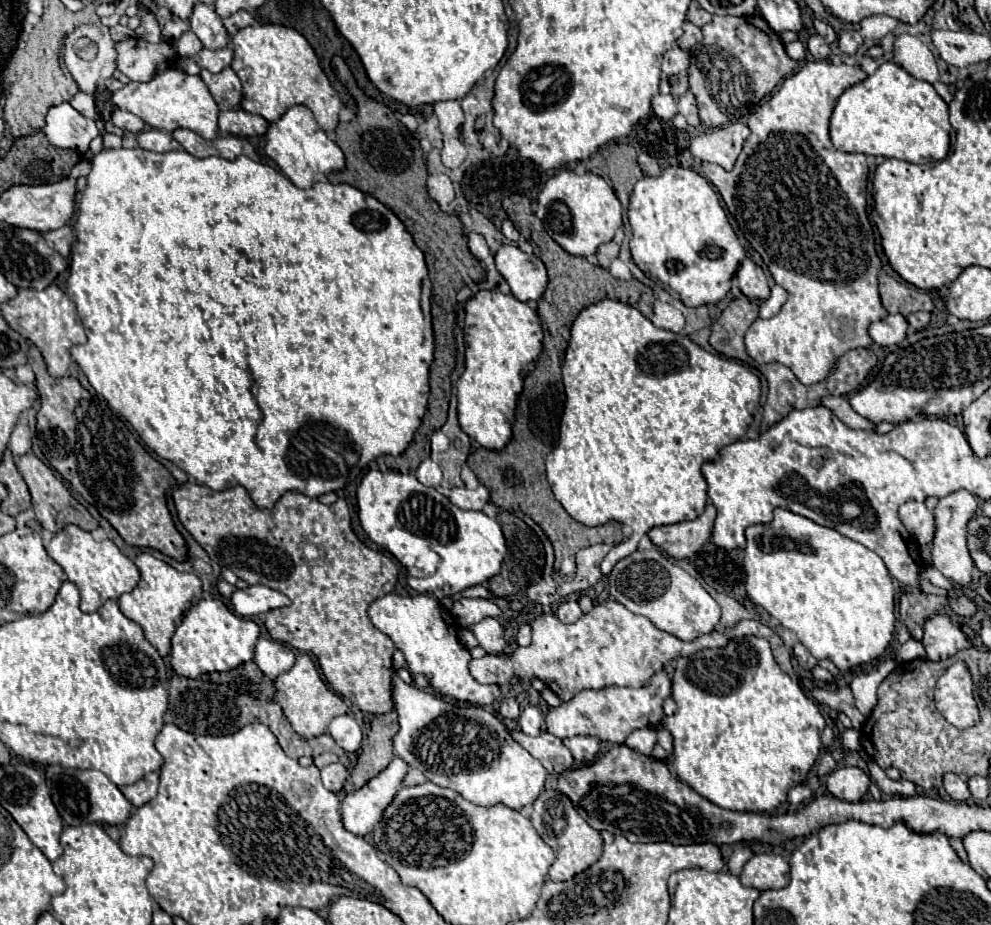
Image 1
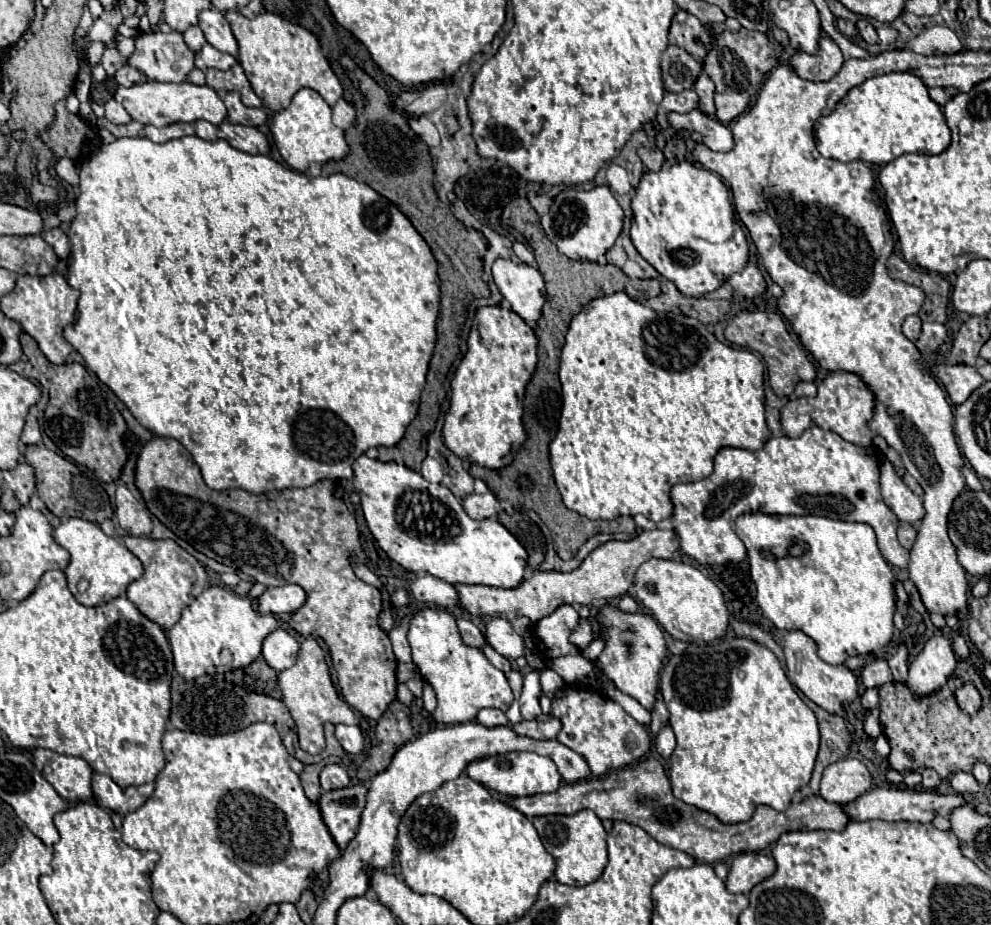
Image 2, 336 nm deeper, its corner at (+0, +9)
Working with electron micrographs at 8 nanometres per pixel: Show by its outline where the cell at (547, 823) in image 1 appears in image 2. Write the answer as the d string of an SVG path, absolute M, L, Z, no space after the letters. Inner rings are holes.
M590 809L576 815L542 815L532 819L544 847L556 859L556 879L564 885L588 885L596 881L606 867L606 831L602 821Z

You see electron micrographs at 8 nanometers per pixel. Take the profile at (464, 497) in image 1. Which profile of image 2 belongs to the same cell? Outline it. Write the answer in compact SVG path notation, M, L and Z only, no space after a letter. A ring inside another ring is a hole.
M470 493L464 497L462 501L464 505L464 511L472 517L472 519L486 519L486 517L496 517L498 511L500 511L500 503L496 499L494 493L484 493L484 495L478 495L478 493Z

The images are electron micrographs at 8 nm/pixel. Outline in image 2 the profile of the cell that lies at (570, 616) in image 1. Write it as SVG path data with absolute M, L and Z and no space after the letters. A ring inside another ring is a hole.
M560 605L554 613L546 615L534 625L534 633L538 633L538 637L548 649L546 657L578 653L578 649L574 649L574 645L568 643L568 635L578 625L578 619L580 615L572 605Z

